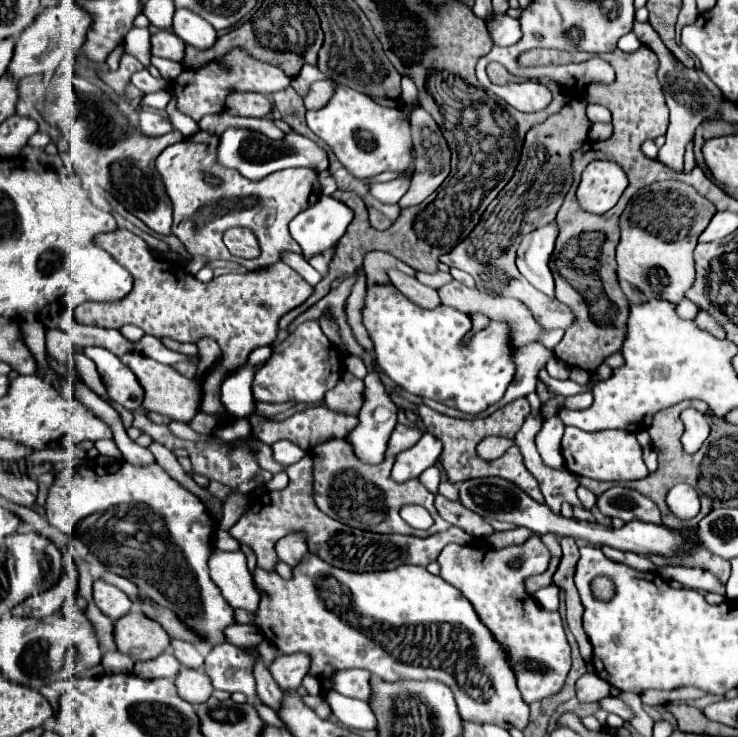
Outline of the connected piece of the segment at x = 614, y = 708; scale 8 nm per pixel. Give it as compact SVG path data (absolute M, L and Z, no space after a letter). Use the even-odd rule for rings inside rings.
M605 697L603 701L599 701L599 705L605 709L605 711L609 711L609 713L617 713L619 717L623 717L625 721L629 721L629 719L633 719L635 715L633 715L633 711L621 701L621 699L613 699L613 697Z

